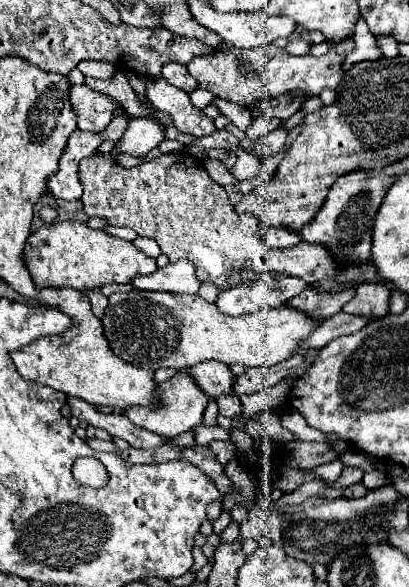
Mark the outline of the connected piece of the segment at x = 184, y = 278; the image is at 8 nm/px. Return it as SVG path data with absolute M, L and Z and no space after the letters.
M182 259L168 263L164 269L158 269L152 275L134 277L134 287L142 291L170 291L170 293L198 293L200 281L194 273L194 265Z

